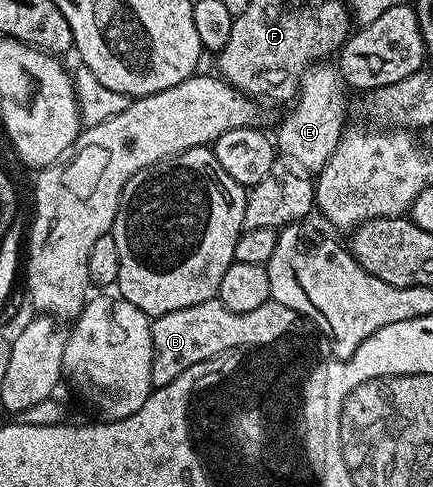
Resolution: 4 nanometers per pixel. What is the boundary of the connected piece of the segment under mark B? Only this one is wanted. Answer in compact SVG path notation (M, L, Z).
M212 299L205 303L197 303L193 307L181 307L181 311L169 311L169 315L161 315L151 321L153 357L152 357L152 383L155 387L173 383L181 371L189 371L193 363L201 363L205 359L213 359L213 355L221 355L221 351L229 351L237 347L257 347L268 345L274 341L280 341L292 332L292 325L297 321L297 314L292 309L285 307L285 303L266 301L261 307L253 311L238 313L229 311L218 299Z

